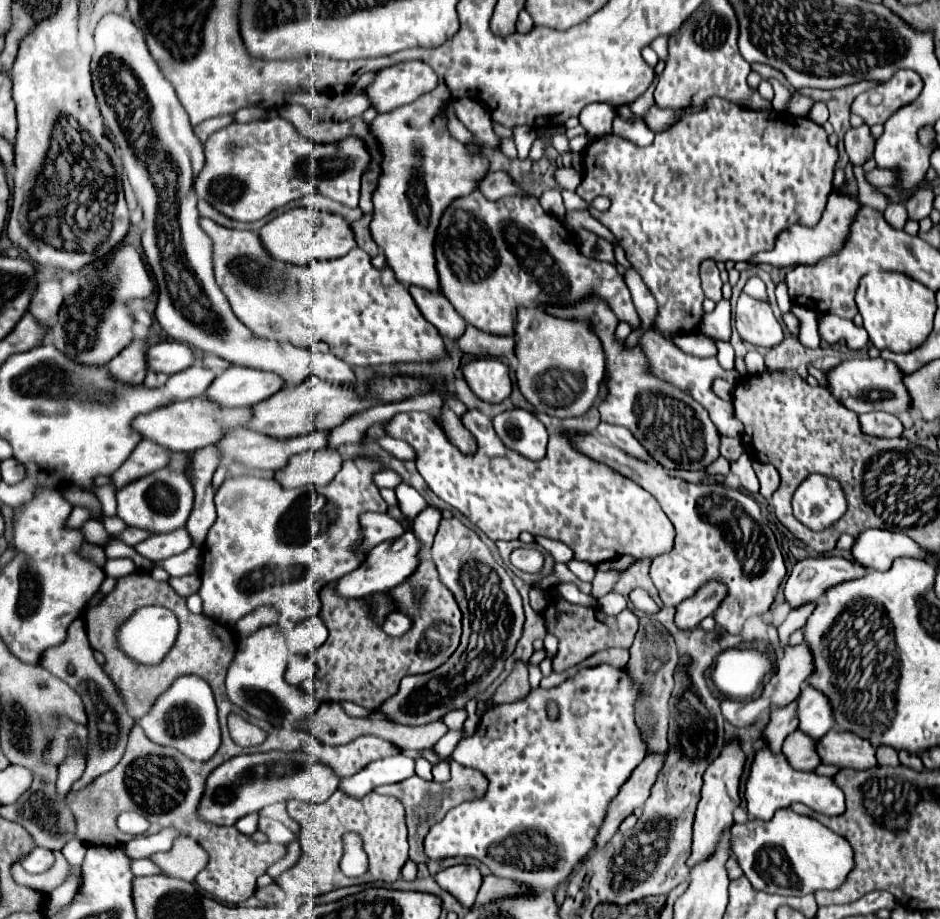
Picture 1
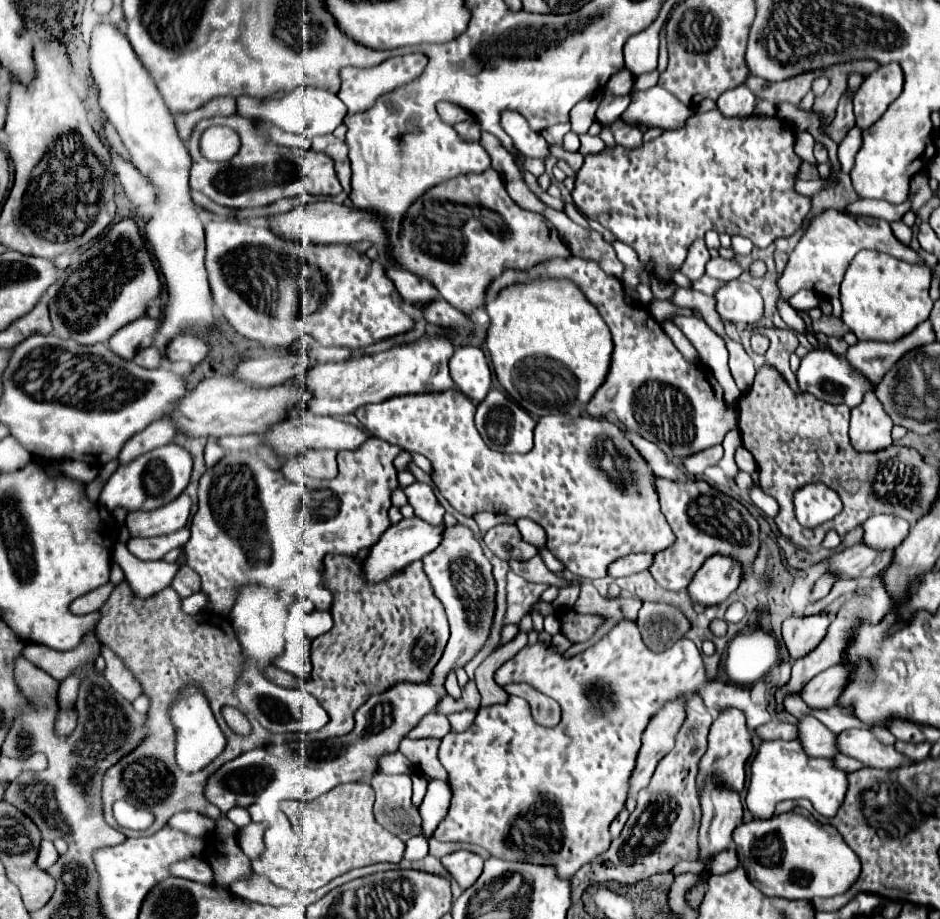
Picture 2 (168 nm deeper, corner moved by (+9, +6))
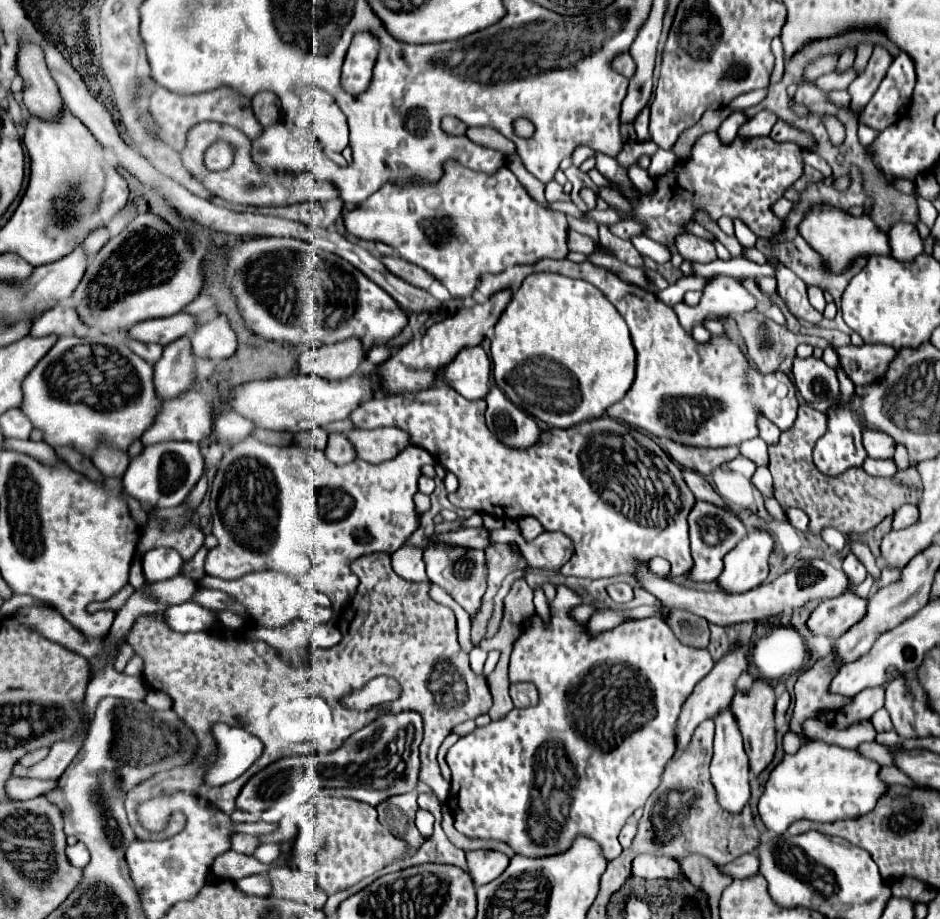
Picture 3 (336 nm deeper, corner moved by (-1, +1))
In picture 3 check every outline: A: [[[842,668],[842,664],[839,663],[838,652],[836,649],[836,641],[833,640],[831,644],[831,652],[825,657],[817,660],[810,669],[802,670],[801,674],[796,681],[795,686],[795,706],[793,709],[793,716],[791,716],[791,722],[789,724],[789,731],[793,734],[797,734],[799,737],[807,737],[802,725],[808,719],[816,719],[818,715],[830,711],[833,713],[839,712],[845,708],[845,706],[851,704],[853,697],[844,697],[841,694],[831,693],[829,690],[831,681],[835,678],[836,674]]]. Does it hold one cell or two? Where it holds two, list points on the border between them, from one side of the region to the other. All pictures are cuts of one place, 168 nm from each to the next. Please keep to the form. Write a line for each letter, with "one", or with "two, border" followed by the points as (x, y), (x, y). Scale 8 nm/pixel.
A: one

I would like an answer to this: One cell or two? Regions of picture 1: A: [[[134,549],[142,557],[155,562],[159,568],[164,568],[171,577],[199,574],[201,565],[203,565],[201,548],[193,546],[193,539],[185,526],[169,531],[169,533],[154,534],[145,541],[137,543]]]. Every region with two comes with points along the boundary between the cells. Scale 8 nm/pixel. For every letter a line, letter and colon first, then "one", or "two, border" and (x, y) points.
A: two, border (192, 546), (175, 555), (163, 558), (156, 563)

